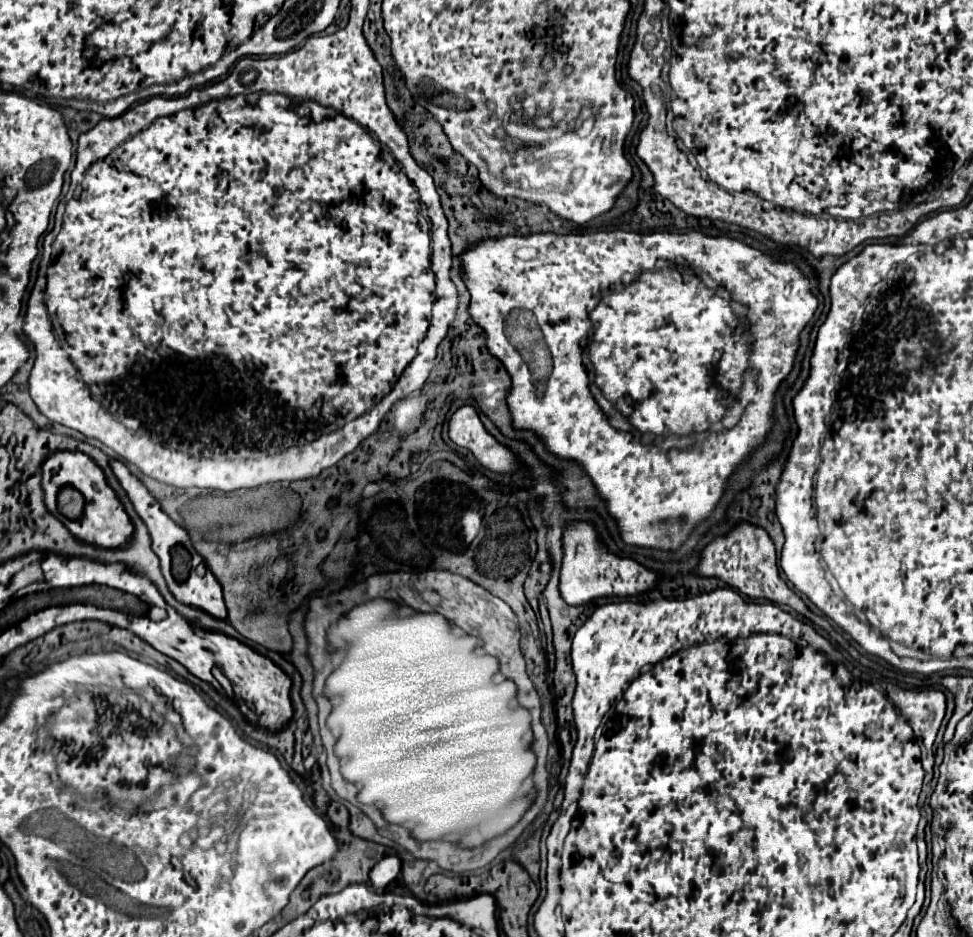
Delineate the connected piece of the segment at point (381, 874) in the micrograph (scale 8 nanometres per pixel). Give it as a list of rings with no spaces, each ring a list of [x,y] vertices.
[[[386,855],[382,857],[372,869],[370,869],[370,881],[374,889],[384,889],[390,881],[396,879],[396,875],[401,871],[401,861],[396,855]]]

